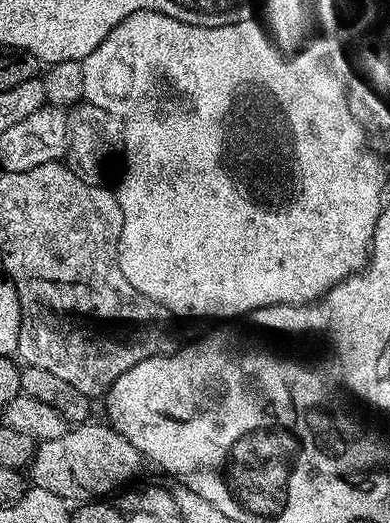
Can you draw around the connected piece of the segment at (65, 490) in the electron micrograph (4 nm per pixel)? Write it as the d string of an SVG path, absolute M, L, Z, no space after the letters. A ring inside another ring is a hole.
M95 423L76 424L68 427L61 438L38 441L35 457L29 465L30 483L68 502L91 502L96 498L107 498L110 492L118 493L124 486L130 485L139 467L145 464L145 457L137 450L137 446L133 446L133 442L126 440L110 423Z

